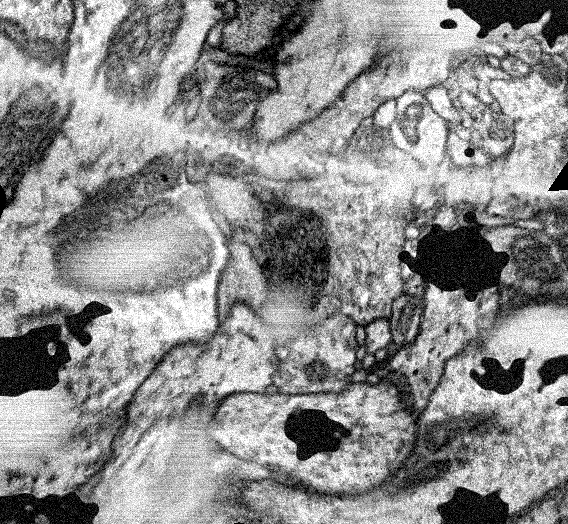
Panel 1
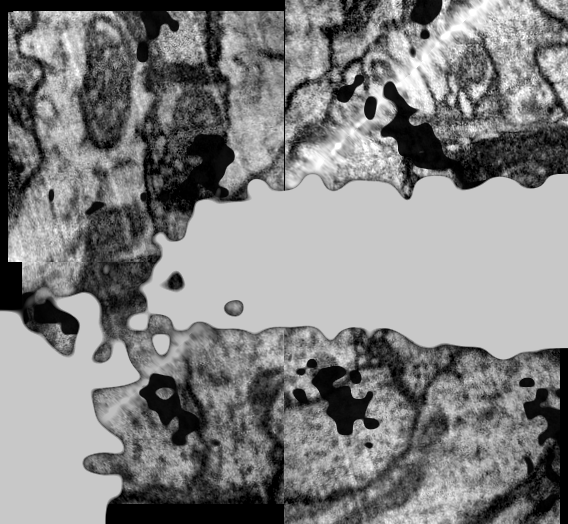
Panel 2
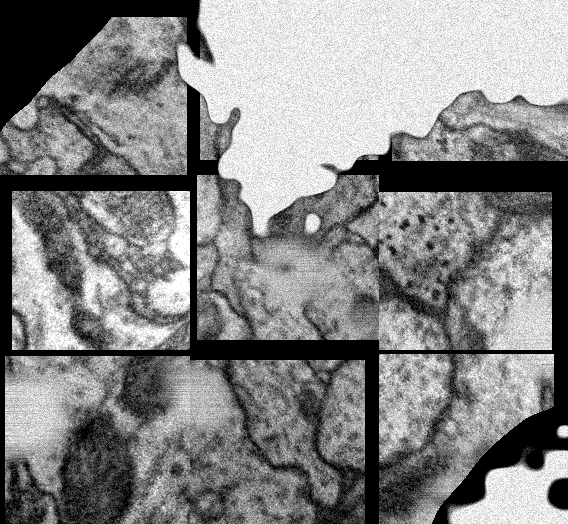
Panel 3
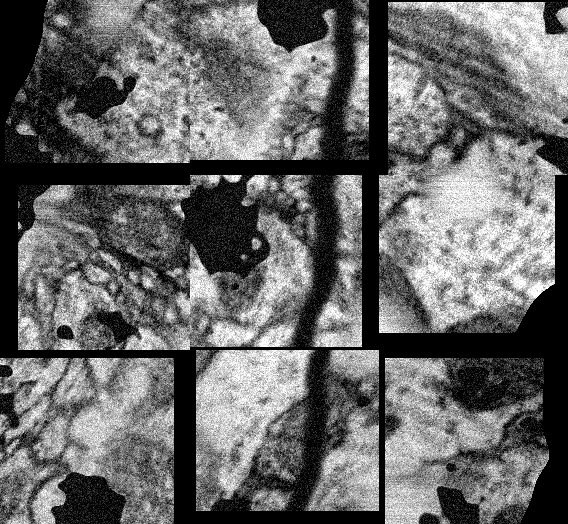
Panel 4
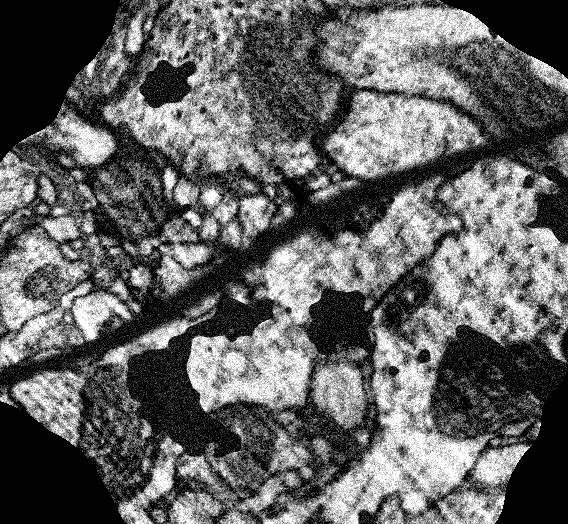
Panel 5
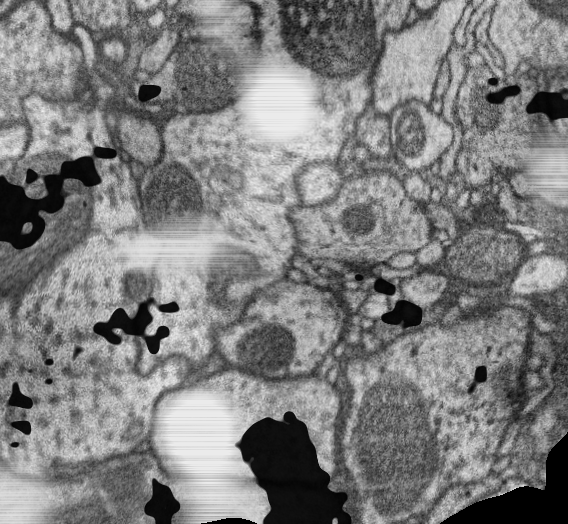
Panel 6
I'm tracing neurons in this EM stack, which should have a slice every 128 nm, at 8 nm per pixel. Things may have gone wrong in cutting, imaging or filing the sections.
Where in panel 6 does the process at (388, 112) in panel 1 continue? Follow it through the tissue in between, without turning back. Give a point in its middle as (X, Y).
(413, 62)

